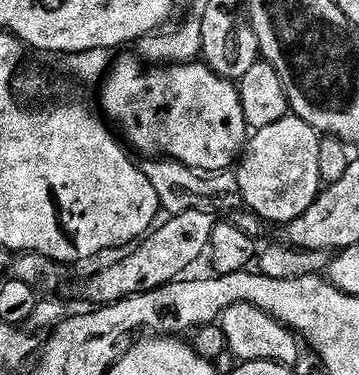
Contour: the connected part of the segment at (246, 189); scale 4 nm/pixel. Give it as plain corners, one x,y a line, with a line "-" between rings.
296,116
275,120
275,124
256,131
246,141
235,170
242,203
269,224
284,224
303,216
323,189
319,172
320,143
317,131

